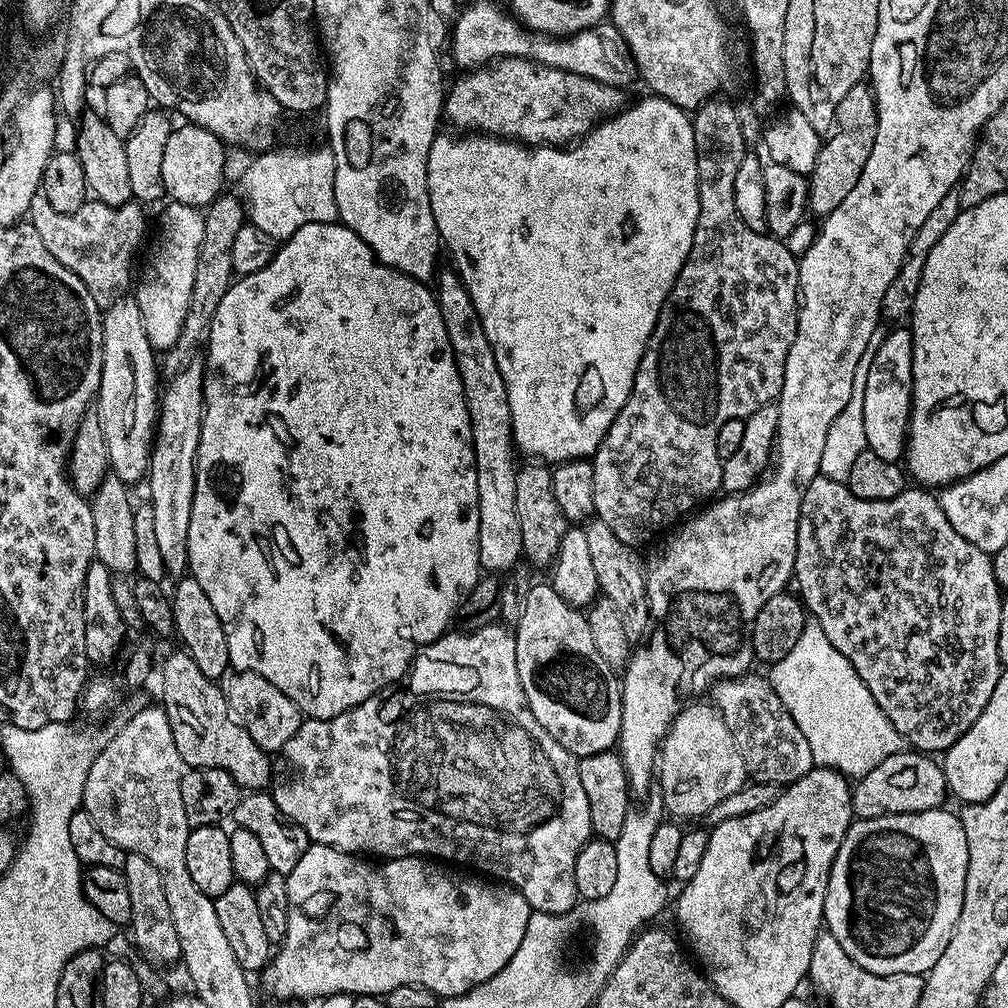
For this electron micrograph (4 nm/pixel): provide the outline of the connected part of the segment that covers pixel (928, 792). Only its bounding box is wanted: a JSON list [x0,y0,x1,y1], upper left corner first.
[852,750,950,820]

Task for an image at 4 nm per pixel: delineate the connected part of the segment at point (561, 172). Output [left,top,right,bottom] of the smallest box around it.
[432,94,700,465]

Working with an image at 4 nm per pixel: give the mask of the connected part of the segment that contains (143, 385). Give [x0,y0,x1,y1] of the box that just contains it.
[94,294,158,485]

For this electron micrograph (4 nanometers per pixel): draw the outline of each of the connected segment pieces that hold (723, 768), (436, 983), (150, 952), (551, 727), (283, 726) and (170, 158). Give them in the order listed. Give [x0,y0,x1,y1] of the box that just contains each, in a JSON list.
[[658,702,746,817],[262,843,532,1000],[122,852,180,966],[514,583,622,757],[218,670,302,754],[162,122,226,210]]

